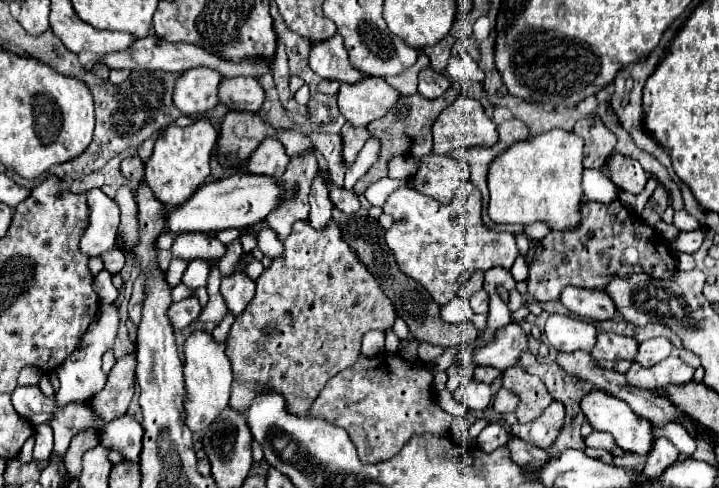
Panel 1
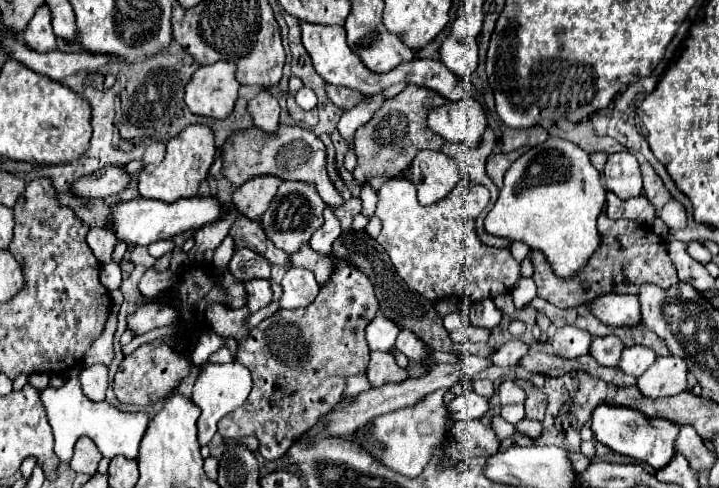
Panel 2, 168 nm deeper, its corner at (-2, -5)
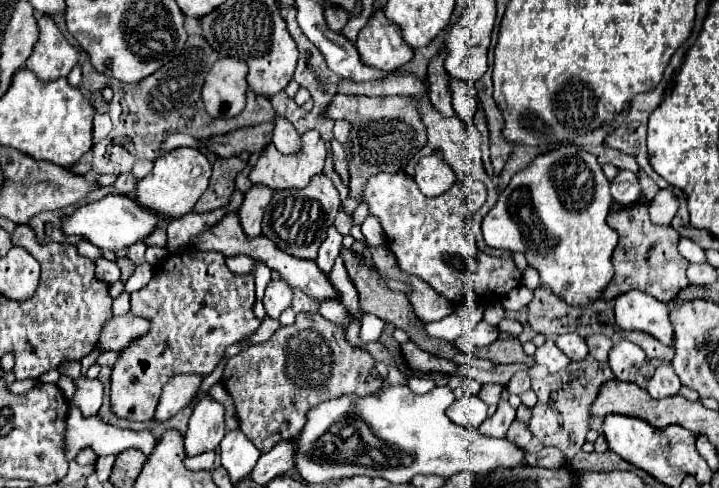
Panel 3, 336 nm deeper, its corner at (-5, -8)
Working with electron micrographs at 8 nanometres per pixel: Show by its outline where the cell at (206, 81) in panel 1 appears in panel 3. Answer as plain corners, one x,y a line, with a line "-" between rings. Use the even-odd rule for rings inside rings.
220,58
214,64
202,88
202,100
210,116
234,118
242,112
246,104
246,90
248,90
246,74
248,74
248,66
244,60

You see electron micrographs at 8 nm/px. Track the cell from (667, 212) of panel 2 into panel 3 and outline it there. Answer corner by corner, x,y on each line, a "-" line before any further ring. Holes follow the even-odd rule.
658,190
658,194
654,196
654,200
648,204
650,210
650,220
654,224
670,224
672,218
676,216
678,210
678,200
674,196
672,190

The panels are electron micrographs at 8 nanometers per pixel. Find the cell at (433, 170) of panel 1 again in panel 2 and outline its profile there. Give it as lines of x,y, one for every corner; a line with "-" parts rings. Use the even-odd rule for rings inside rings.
441,151
417,153
411,163
411,181
417,187
421,205
431,205
447,197
461,181
461,171
453,159

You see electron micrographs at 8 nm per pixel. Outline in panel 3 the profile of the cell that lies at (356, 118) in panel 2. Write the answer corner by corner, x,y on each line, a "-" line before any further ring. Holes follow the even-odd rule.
336,120
332,134
338,142
342,142
346,146
348,144
348,130
350,130
350,124
346,124
346,120

